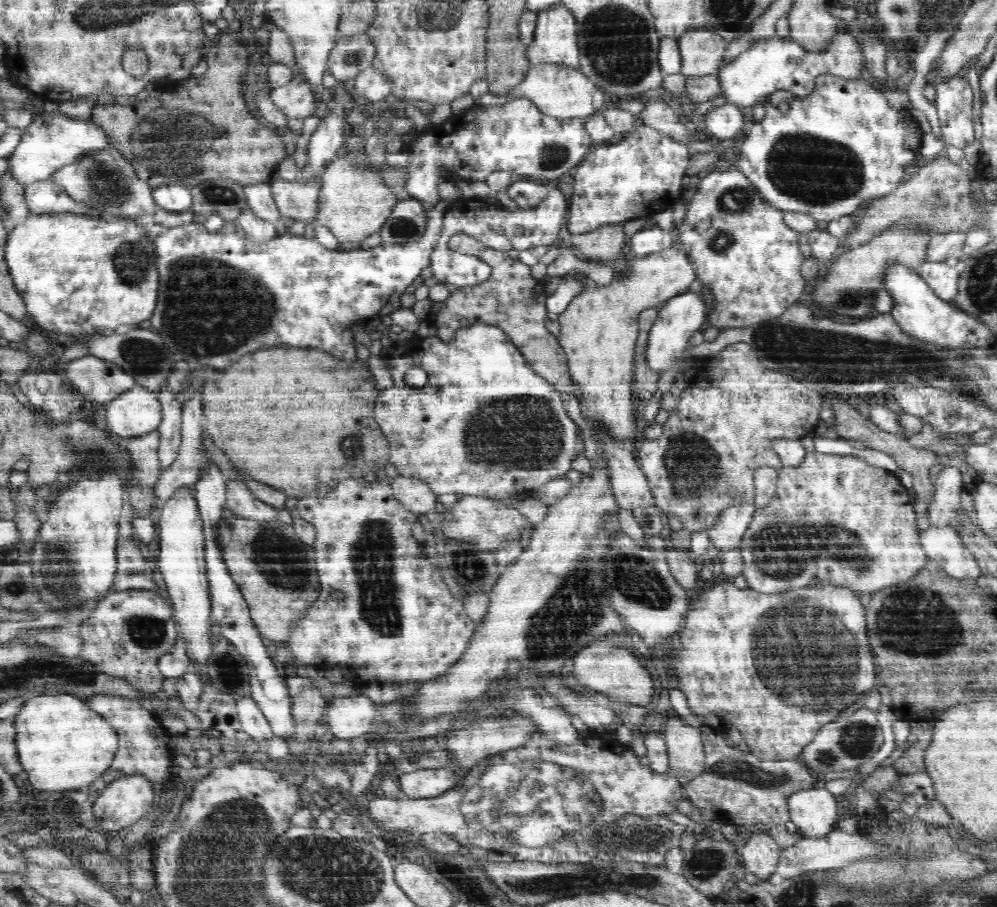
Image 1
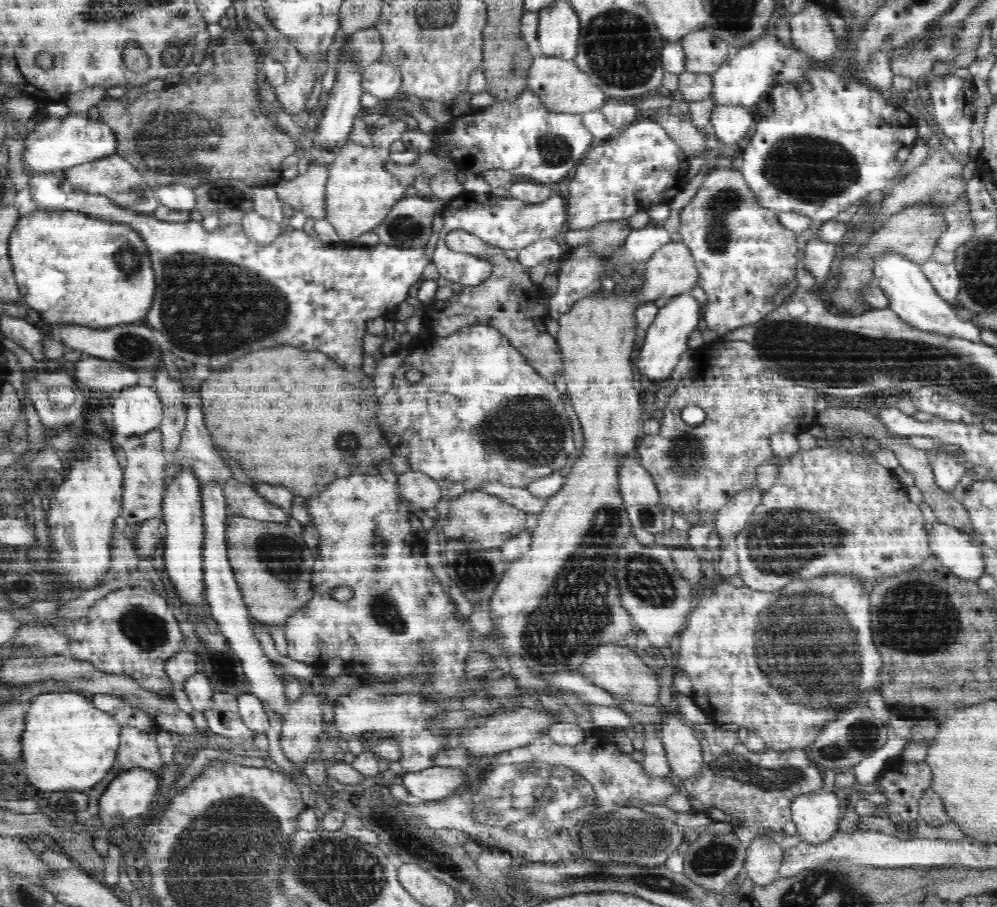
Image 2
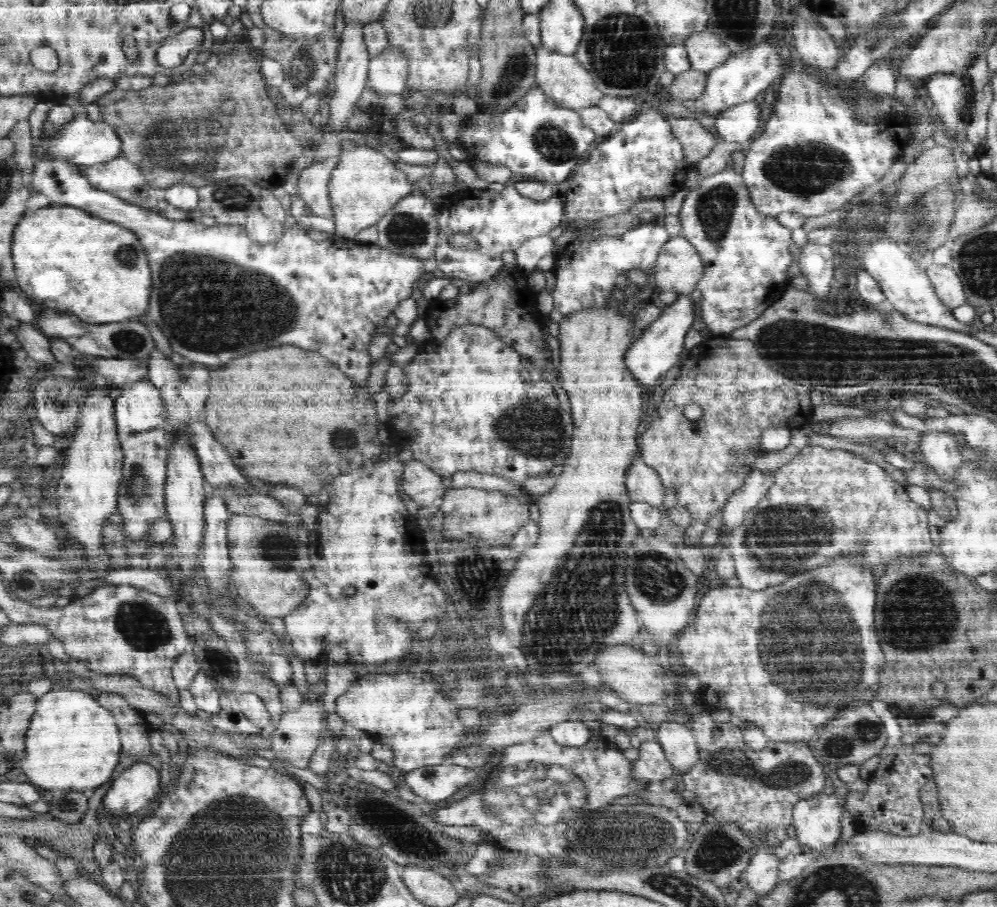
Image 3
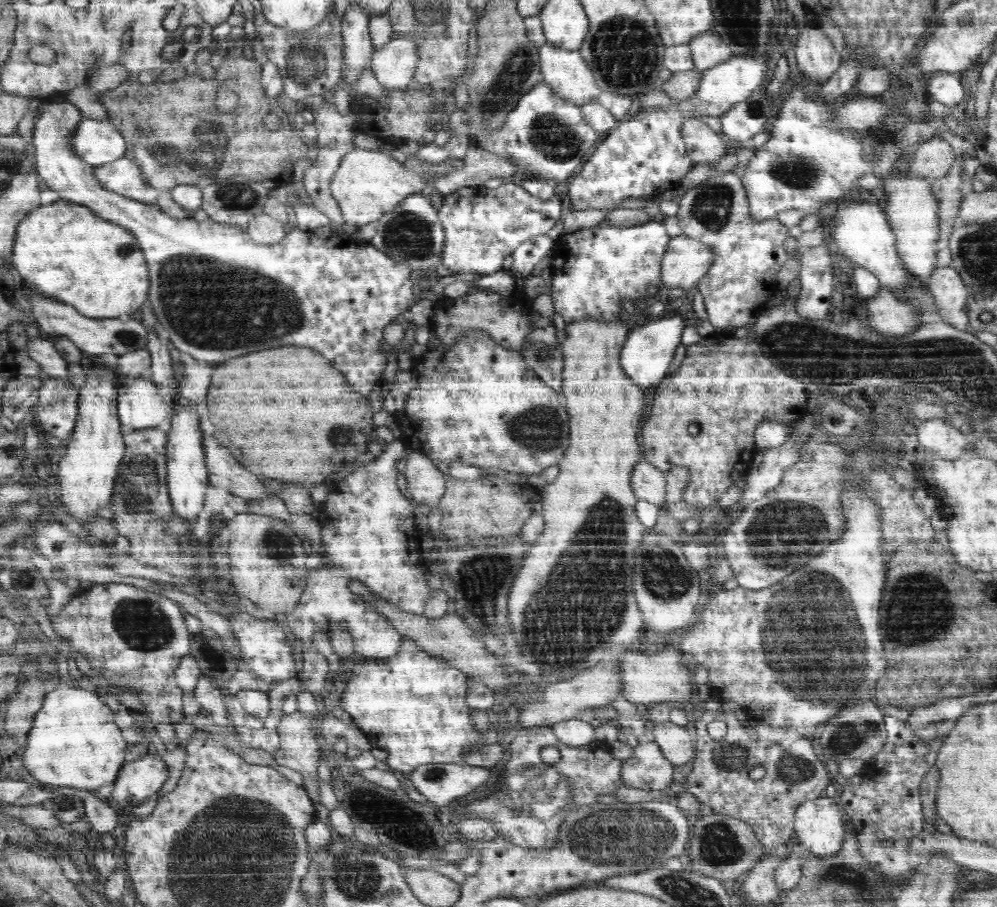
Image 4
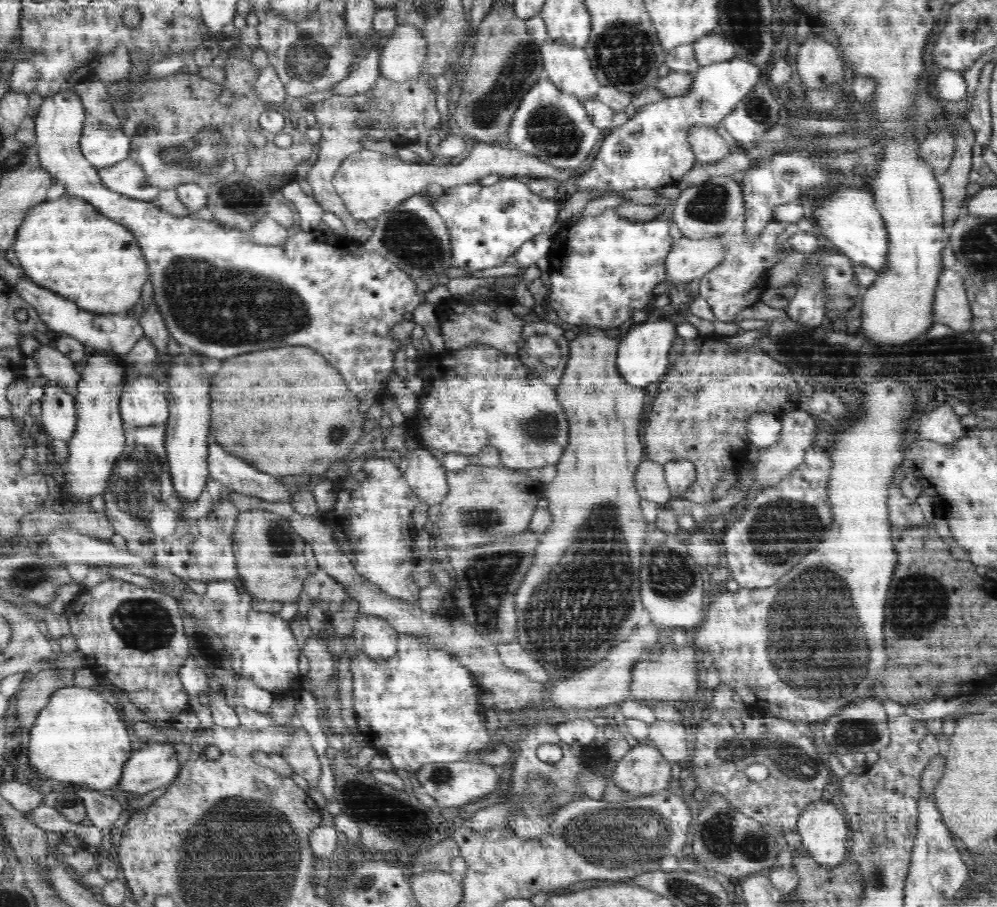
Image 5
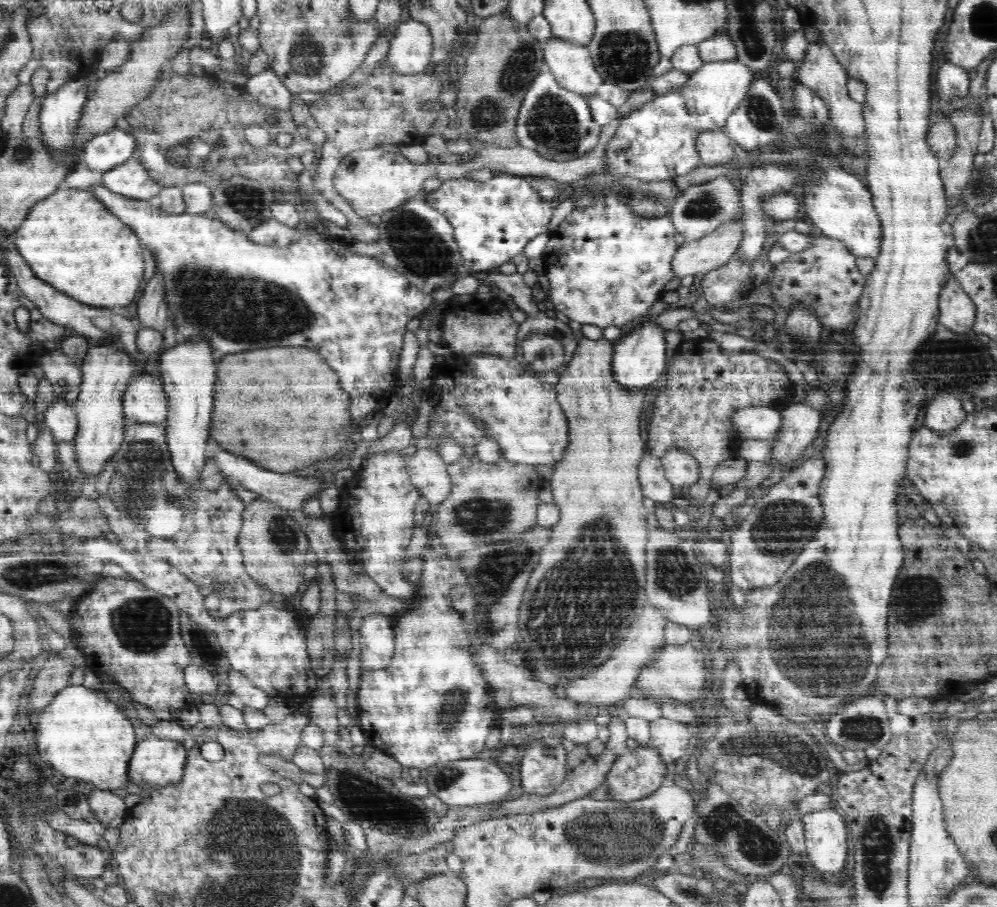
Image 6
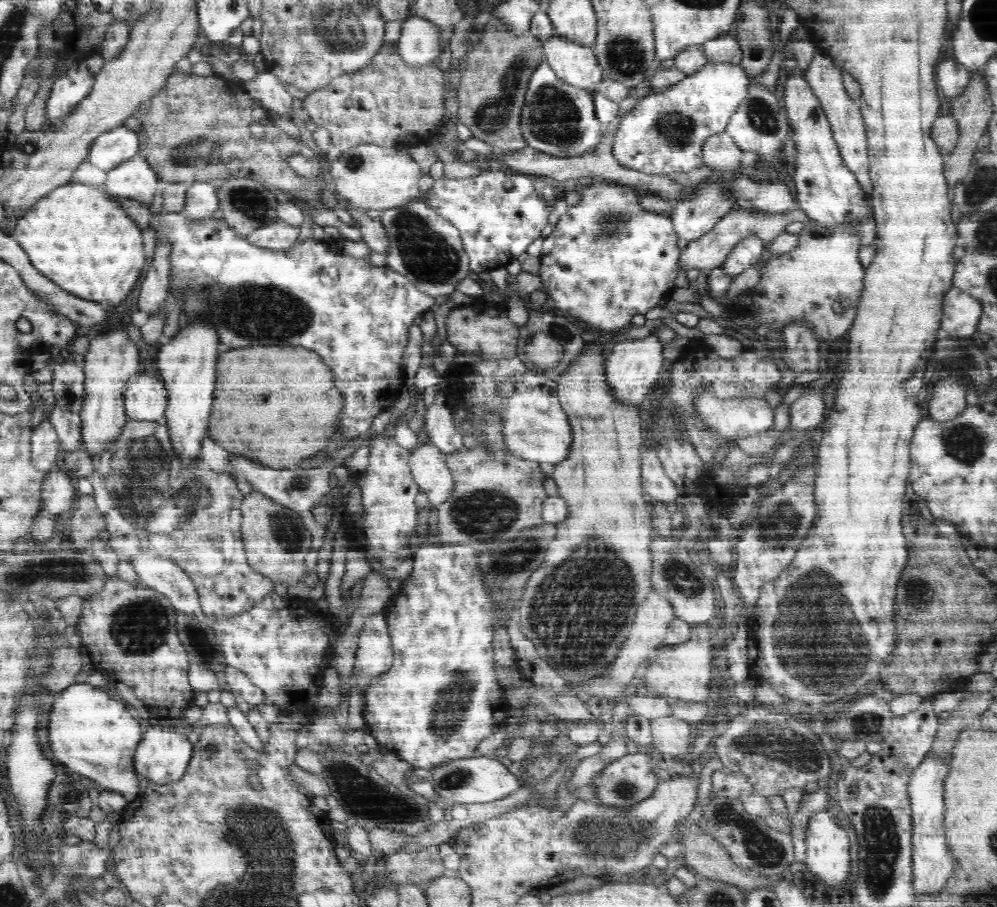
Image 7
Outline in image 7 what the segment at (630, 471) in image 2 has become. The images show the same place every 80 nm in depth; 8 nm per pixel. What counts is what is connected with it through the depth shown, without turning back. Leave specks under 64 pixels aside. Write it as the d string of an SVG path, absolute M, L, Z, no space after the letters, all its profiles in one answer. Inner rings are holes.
M656 447L643 449L641 452L641 485L643 492L651 496L654 502L662 502L672 507L677 506L679 489L668 478L663 464L658 458Z

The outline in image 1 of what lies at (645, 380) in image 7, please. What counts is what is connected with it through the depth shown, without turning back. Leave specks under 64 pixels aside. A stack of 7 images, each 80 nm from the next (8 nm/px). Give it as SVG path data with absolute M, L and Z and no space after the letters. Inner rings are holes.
M684 291L666 301L652 325L646 346L646 365L657 374L664 374L676 366L683 352L690 347L690 337L708 321L709 309L700 294Z

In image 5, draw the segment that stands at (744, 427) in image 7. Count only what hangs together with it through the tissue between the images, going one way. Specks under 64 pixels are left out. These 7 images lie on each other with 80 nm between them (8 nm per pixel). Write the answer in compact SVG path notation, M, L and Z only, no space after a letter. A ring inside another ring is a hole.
M760 412L760 414L752 414L748 418L746 428L750 442L761 450L780 440L782 423L778 416Z

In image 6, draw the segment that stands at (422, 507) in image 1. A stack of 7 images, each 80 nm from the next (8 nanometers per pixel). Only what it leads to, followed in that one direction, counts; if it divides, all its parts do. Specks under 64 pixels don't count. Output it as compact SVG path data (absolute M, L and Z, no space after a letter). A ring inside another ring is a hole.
M431 448L412 449L406 458L411 483L430 502L439 504L451 492L451 478L444 459Z

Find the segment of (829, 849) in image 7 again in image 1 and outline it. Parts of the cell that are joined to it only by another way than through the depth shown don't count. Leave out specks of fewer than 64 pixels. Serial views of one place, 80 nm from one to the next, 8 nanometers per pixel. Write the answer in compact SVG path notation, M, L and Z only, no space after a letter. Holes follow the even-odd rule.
M823 784L791 794L787 805L791 821L806 837L822 838L837 828L836 796Z

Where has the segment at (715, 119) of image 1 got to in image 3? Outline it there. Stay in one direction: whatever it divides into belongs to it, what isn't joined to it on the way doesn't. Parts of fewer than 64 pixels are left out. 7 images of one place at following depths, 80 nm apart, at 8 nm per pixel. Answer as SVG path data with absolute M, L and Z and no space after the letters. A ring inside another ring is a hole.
M761 99L735 105L716 114L713 131L718 138L726 142L744 142L750 140L762 124Z

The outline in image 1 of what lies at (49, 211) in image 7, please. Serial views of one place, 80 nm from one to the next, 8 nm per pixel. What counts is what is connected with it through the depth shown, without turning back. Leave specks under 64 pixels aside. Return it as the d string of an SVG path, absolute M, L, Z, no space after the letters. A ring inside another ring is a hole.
M48 213L48 214L30 214L28 218L16 225L9 233L5 244L4 262L6 262L10 276L13 278L15 289L24 299L27 313L32 316L32 320L48 332L58 333L64 340L72 336L81 336L82 334L103 334L124 326L136 326L136 324L147 324L148 318L152 316L156 302L158 302L158 288L160 288L160 277L158 276L158 265L156 265L156 249L154 243L146 236L142 230L143 226L138 226L132 220L96 220L88 218L82 214L76 213Z

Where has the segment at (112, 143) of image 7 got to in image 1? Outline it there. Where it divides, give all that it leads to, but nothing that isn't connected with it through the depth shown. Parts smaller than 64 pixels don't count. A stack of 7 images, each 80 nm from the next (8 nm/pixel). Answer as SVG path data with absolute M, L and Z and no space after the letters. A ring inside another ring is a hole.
M44 110L34 115L34 122L23 130L18 146L8 157L10 176L26 188L32 182L48 179L55 170L62 166L78 162L80 156L86 156L90 154L90 151L102 150L106 147L110 146L104 129L93 124L91 120L74 120Z

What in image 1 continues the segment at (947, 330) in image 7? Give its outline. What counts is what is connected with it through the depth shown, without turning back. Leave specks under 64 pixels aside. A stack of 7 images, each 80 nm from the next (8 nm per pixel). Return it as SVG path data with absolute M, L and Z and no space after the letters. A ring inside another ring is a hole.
M924 261L917 269L922 280L942 300L953 302L959 290L959 267L951 267L945 261Z

